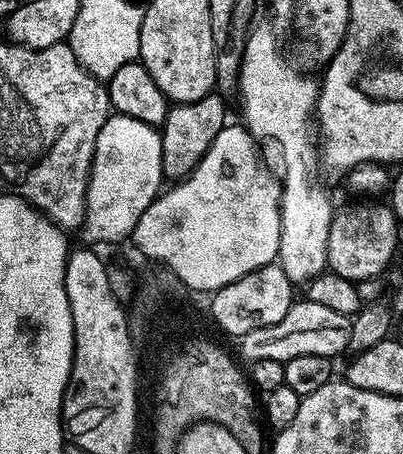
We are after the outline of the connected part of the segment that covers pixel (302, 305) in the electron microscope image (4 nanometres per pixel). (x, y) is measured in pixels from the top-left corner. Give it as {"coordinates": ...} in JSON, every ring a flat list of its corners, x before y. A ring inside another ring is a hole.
{"coordinates":[[299,300,289,308,289,312,285,312,285,320,277,320,277,324,257,328,242,335,238,339,239,350,247,357,248,363,261,360,277,360,284,363,293,360,293,356,325,356,334,359,335,354,348,349,350,331,351,324,347,316,333,312,322,304]]}

